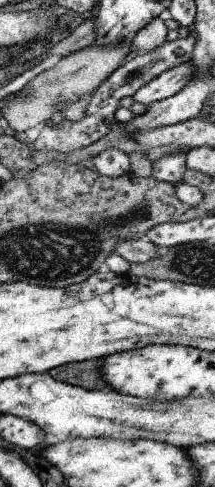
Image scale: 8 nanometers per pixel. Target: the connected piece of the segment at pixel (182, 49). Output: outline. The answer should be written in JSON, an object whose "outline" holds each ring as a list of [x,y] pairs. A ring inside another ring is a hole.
{"outline":[[[187,36],[184,39],[177,38],[171,42],[166,40],[163,45],[154,51],[137,54],[123,66],[117,67],[87,98],[88,103],[85,112],[79,120],[68,121],[67,119],[55,118],[55,123],[43,125],[37,138],[30,144],[33,150],[41,150],[41,152],[52,150],[54,154],[73,152],[76,148],[85,148],[85,146],[89,146],[89,144],[93,144],[93,142],[105,136],[115,123],[113,112],[118,108],[119,99],[132,96],[141,85],[147,84],[164,70],[177,66],[179,63],[190,61],[195,39],[196,36]]]}

